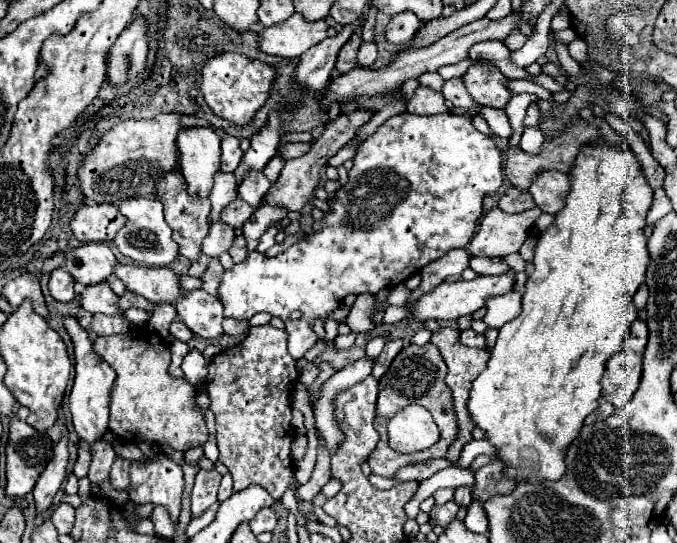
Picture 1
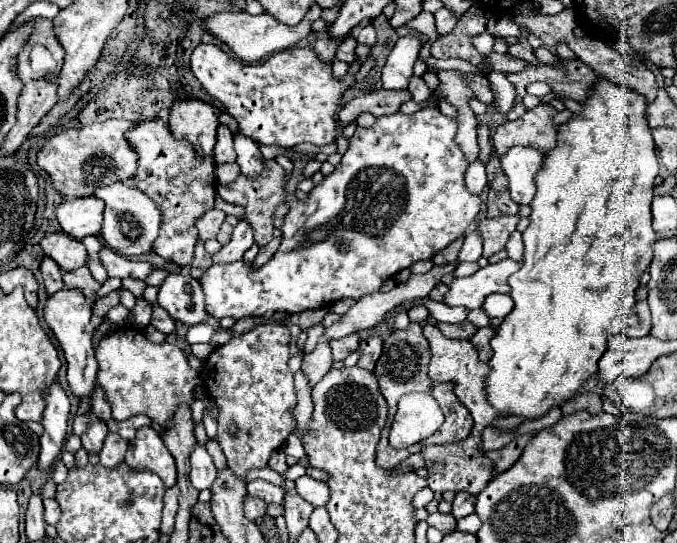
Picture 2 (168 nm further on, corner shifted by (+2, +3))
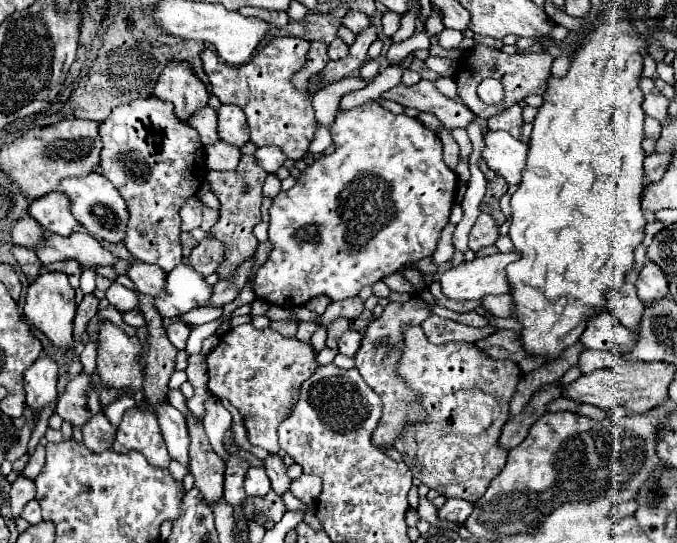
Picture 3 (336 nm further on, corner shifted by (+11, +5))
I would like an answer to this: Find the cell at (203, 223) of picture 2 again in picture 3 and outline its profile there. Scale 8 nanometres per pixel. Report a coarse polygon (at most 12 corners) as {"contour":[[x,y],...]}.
{"contour":[[197,196],[179,208],[181,228],[191,232],[201,226],[201,206]]}

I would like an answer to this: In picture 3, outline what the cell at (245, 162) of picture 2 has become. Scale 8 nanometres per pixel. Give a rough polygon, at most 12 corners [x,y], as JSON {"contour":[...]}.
{"contour":[[223,104],[217,110],[217,134],[233,146],[249,142],[241,108]]}

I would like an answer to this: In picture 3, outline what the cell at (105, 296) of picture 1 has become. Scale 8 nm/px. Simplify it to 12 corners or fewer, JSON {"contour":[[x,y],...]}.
{"contour":[[61,260],[47,266],[49,272],[65,272],[69,284],[77,290],[81,264]]}

